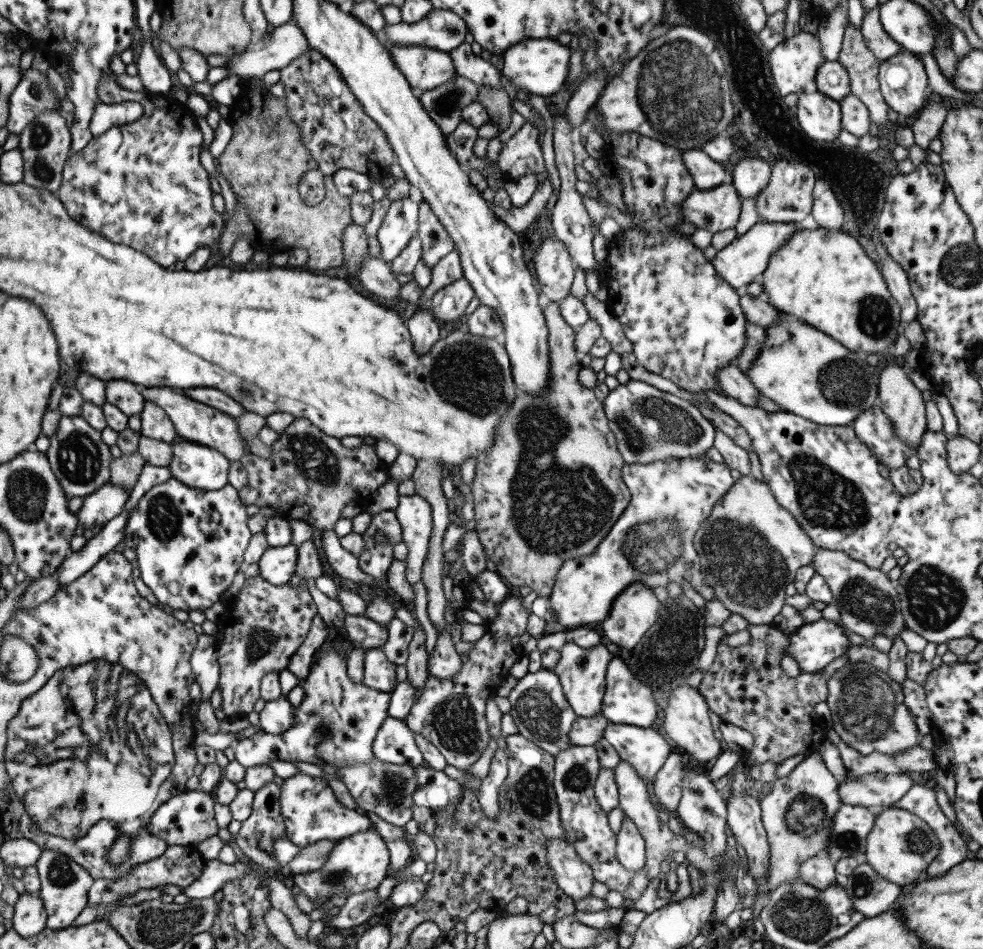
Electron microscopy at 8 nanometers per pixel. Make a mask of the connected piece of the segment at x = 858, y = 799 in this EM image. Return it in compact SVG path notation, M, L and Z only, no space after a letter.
M872 772L837 780L837 797L853 806L892 806L908 792L913 781L905 773Z

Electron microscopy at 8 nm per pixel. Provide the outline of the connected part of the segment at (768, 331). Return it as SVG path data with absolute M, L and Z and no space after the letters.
M779 312L779 317L781 317L779 324L764 328L765 340L745 374L749 382L756 386L761 397L778 404L781 411L796 414L815 424L825 426L849 425L861 412L877 404L878 377L873 375L872 368L865 360L857 358L856 352L847 350L822 330L803 324L791 314Z

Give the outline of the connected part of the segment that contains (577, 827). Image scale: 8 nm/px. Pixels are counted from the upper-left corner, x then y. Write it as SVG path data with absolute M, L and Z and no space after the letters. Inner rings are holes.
M570 746L560 750L554 756L552 787L555 791L555 801L558 805L559 822L564 832L564 838L574 840L573 848L576 855L590 867L593 880L608 886L608 890L619 892L623 898L629 898L633 902L641 896L649 878L645 876L643 867L639 870L625 870L615 856L616 834L607 825L606 812L601 810L594 798L594 778L597 776L600 766L597 763L597 753L593 746Z

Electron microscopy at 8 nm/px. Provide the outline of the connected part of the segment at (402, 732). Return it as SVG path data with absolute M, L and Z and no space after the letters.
M392 716L383 719L379 725L371 752L375 760L396 765L409 765L415 769L424 761L414 741L414 733L403 720Z

